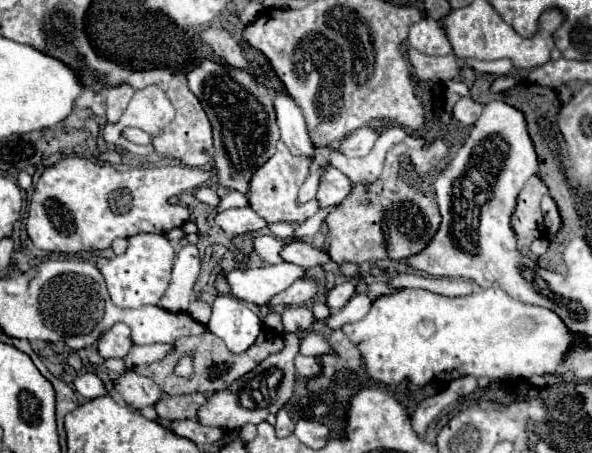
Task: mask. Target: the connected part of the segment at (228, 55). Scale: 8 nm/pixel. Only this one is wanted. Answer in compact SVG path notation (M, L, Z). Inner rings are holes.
M210 26L198 34L198 40L204 44L210 44L214 54L220 56L226 64L230 64L234 68L248 68L250 66L244 50L240 48L240 44L234 40L234 36L228 30L224 30L220 26Z

